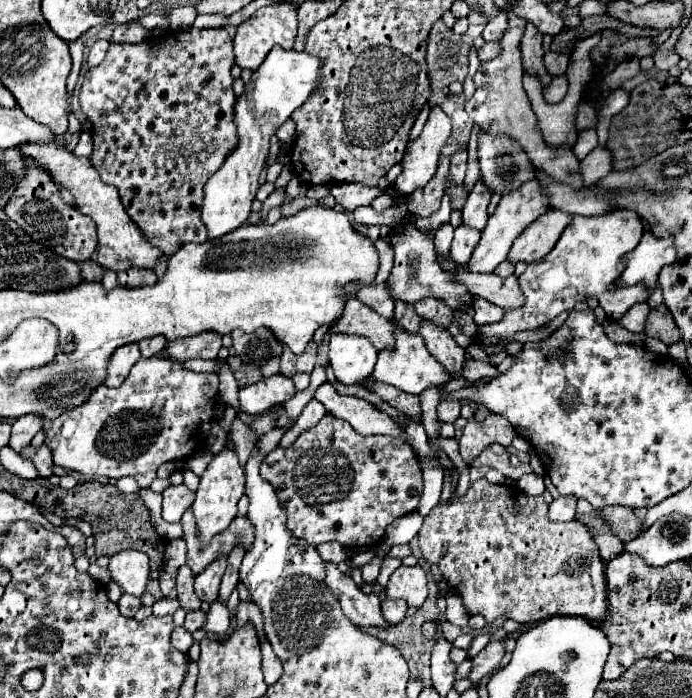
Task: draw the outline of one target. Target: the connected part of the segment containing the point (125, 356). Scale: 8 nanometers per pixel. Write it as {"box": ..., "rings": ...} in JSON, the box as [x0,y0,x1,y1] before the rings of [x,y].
{"box":[104,343,140,387],"rings":[[[136,343],[118,347],[110,359],[110,367],[108,367],[108,377],[104,381],[106,387],[120,387],[124,383],[124,379],[128,377],[132,365],[140,359],[140,349]]]}

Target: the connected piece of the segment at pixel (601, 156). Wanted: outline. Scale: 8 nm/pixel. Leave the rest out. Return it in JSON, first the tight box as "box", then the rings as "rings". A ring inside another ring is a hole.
{"box":[580,147,612,185],"rings":[[[596,147],[592,153],[588,153],[588,157],[580,163],[580,175],[584,185],[594,185],[598,183],[602,177],[606,177],[612,171],[612,157],[610,151],[604,147]]]}

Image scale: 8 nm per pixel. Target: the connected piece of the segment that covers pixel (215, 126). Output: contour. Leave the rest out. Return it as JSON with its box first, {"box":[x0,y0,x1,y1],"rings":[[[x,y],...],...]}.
{"box":[80,27,238,255],"rings":[[[224,27],[220,29],[180,29],[180,31],[170,31],[164,39],[156,41],[144,41],[140,45],[124,45],[124,43],[112,43],[106,59],[98,65],[92,67],[82,83],[80,89],[80,107],[86,113],[86,117],[92,121],[92,139],[94,139],[94,153],[92,153],[92,163],[98,169],[102,181],[114,185],[120,191],[120,199],[124,209],[128,211],[130,219],[140,227],[142,235],[158,249],[162,249],[164,255],[174,255],[182,245],[186,243],[204,243],[208,239],[206,227],[200,221],[200,207],[202,207],[202,189],[210,175],[218,171],[222,165],[222,159],[226,159],[228,151],[234,149],[234,143],[238,143],[238,131],[234,127],[234,103],[236,95],[232,91],[232,75],[230,69],[234,65],[234,51],[232,51],[232,37]]]}

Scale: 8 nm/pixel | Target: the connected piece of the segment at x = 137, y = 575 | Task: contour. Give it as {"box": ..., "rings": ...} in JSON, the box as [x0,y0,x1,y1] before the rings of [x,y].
{"box":[110,549,148,597],"rings":[[[126,549],[110,557],[110,571],[112,581],[116,581],[126,593],[132,593],[136,597],[144,595],[148,585],[148,555],[142,551]]]}

